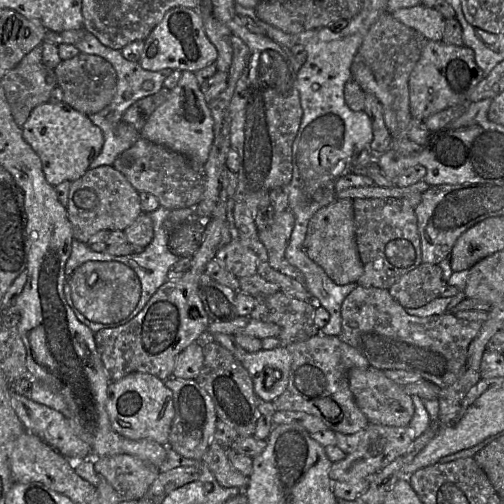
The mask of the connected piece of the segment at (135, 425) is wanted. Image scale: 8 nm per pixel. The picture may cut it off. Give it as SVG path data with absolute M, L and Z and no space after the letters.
M133 372L116 382L111 382L107 389L106 409L112 428L120 435L131 440L154 440L168 447L174 419L173 393L158 377Z

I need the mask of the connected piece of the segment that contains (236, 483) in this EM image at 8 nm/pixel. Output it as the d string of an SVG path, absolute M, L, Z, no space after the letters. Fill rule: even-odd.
M210 445L202 458L218 483L225 488L237 487L242 490L248 486L249 477L237 471L227 457L227 449L219 445Z

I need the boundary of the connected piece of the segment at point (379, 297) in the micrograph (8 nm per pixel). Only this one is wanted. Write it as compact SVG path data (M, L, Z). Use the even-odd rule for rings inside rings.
M356 288L341 307L342 331L338 336L379 370L397 369L418 374L440 388L452 385L467 359L468 348L482 323L460 319L455 313L416 317L409 315L386 289Z

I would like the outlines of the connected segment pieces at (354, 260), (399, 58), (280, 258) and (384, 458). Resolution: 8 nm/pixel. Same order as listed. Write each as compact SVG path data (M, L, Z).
M336 199L319 209L310 219L304 247L308 257L318 264L338 285L356 283L363 274L355 240L354 207L352 199Z
M385 12L370 27L351 64L351 80L365 93L378 99L392 139L408 138L408 128L412 120L409 77L427 42L422 34L396 20L391 13Z
M288 209L276 213L267 227L258 231L258 238L267 251L267 263L305 287L304 275L285 258L294 223L295 217Z
M368 424L358 447L353 452L347 454L343 459L332 463L329 470L331 482L343 481L355 483L363 479L368 479L403 454L409 448L414 438L408 426L396 427Z

